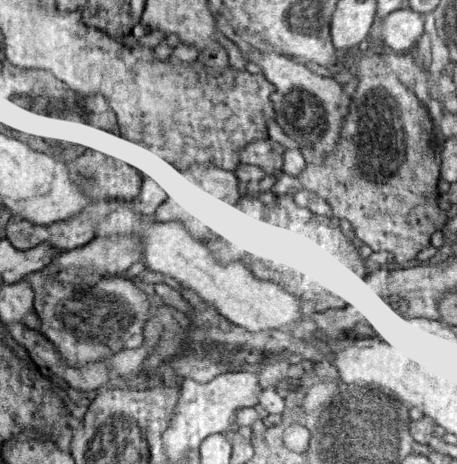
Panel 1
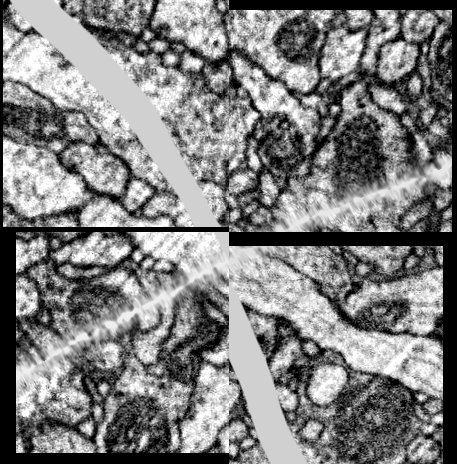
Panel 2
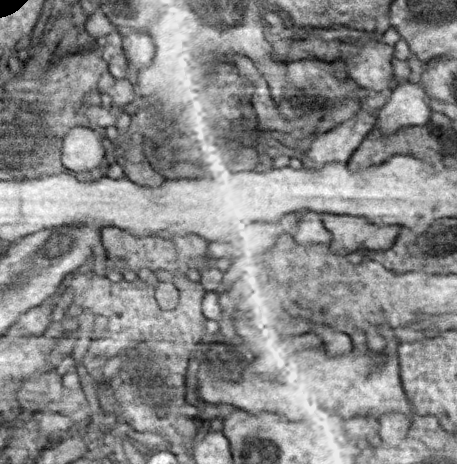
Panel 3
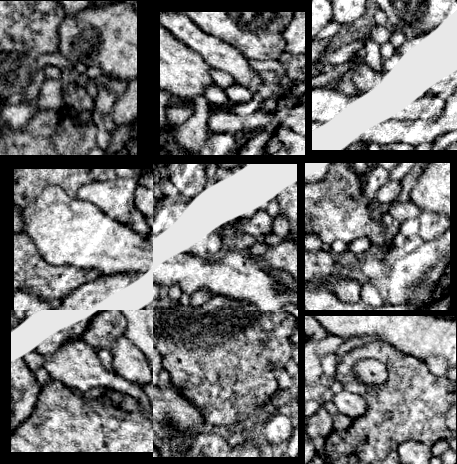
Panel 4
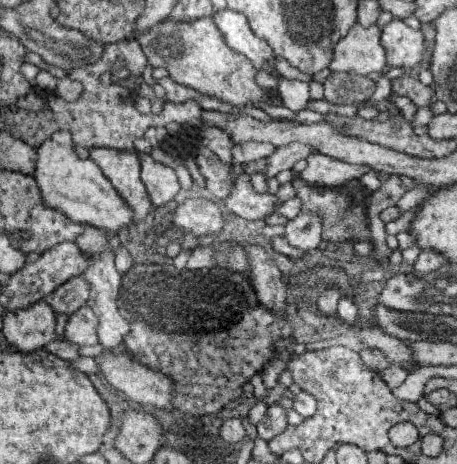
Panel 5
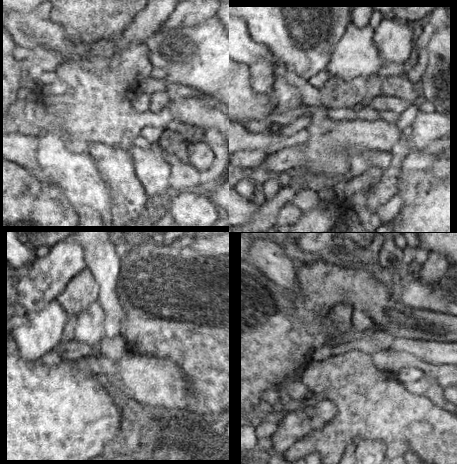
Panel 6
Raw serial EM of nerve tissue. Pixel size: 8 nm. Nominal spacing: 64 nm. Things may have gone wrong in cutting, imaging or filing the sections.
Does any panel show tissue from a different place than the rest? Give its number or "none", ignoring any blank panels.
none

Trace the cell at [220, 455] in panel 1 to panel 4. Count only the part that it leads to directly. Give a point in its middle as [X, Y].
[279, 430]

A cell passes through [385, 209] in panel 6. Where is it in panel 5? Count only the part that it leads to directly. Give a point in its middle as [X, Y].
[413, 198]

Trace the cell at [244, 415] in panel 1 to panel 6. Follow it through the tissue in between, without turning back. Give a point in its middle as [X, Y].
[296, 426]

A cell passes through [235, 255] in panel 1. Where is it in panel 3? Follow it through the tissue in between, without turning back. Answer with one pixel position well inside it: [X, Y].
[219, 249]

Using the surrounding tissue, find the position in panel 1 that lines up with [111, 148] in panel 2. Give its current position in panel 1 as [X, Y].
[131, 133]

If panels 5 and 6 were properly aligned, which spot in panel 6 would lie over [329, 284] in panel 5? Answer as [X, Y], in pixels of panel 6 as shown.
[344, 289]

